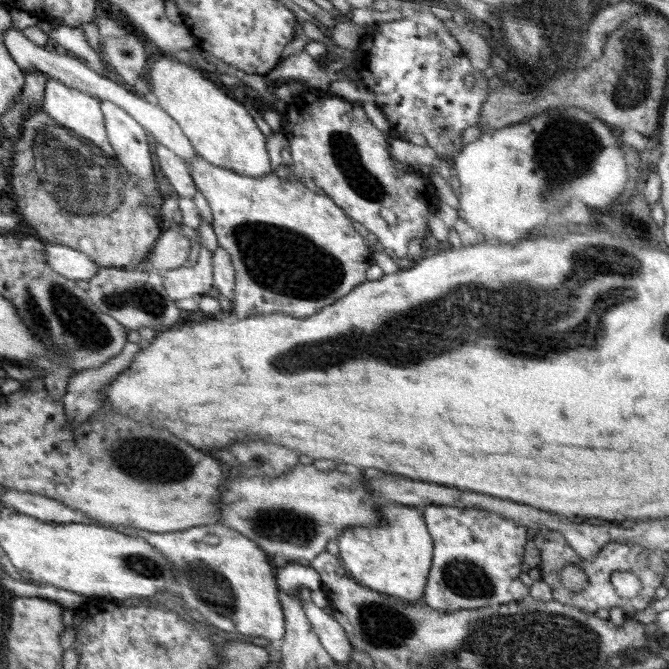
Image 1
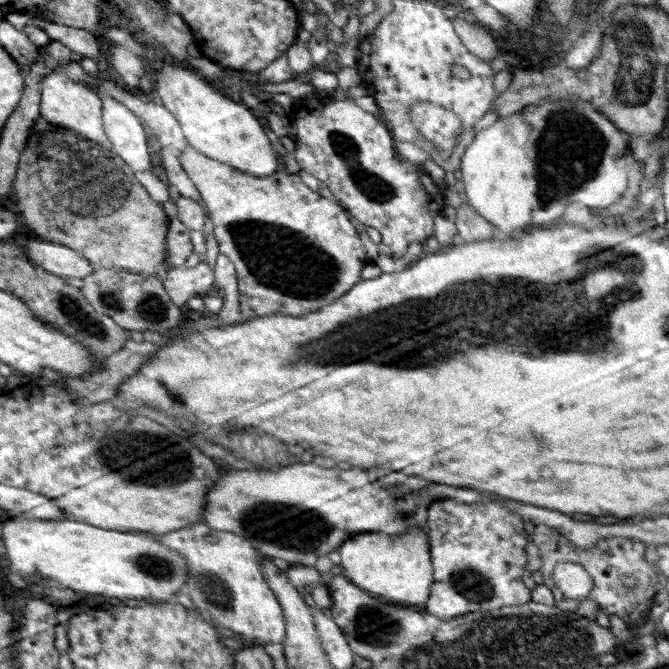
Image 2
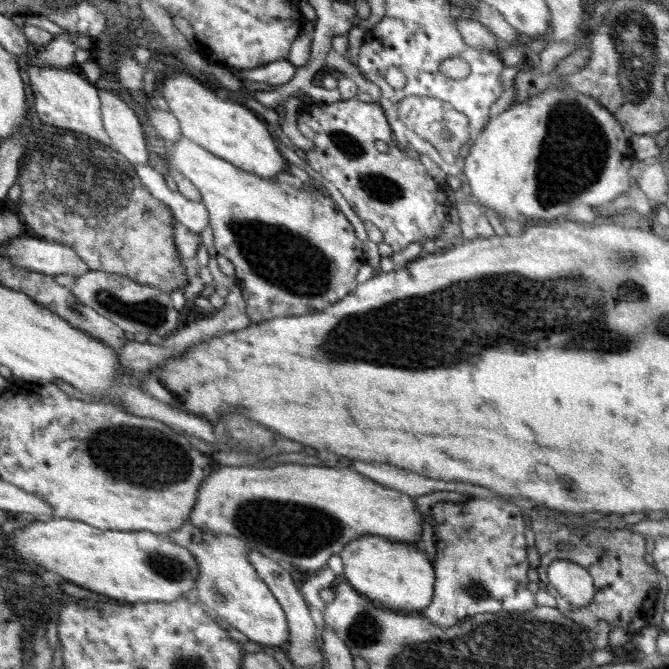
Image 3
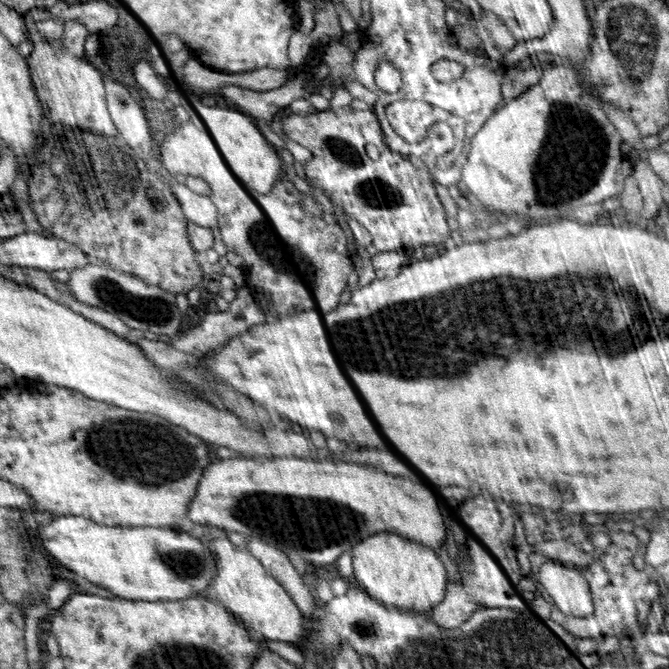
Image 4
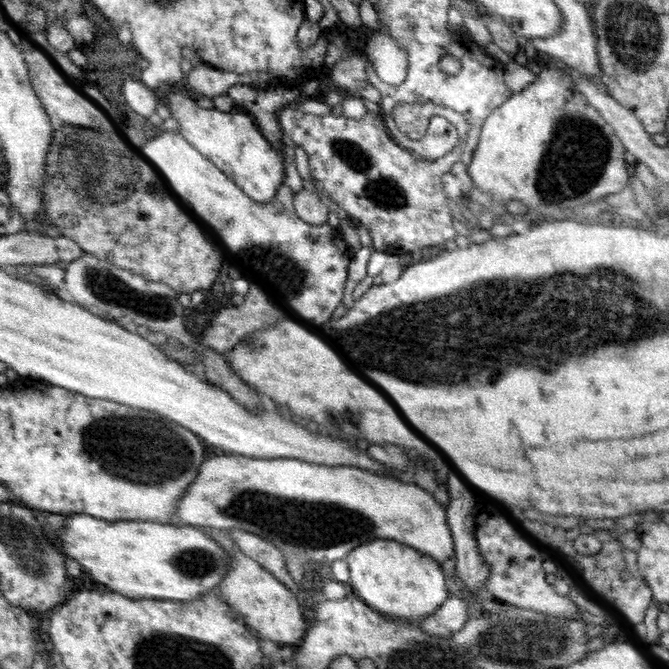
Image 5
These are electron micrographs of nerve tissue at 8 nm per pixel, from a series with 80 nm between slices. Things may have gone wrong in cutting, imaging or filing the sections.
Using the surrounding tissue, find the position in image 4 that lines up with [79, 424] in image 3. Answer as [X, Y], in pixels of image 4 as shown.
[83, 421]

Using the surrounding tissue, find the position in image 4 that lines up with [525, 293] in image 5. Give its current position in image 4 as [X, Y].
[525, 291]

